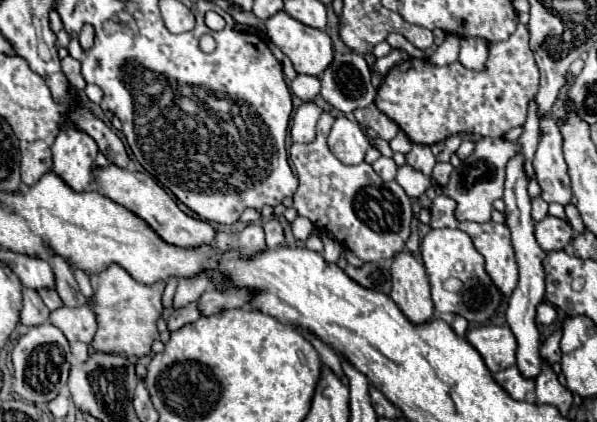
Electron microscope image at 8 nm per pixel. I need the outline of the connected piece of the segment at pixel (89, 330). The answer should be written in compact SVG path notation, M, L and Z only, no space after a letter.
M85 282L83 294L87 298L87 304L83 308L57 308L49 314L49 322L55 324L59 330L63 330L63 334L69 342L89 344L97 330L95 314L91 310L91 294L93 292L91 292L89 282Z

